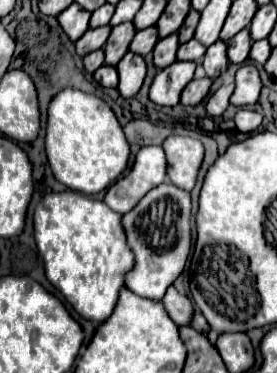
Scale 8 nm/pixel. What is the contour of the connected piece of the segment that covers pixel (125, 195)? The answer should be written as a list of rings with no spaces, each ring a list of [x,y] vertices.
[[[143,146],[133,168],[119,178],[105,196],[105,204],[119,214],[135,208],[151,188],[167,182],[167,156],[161,146]]]

